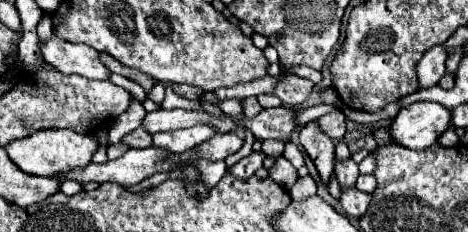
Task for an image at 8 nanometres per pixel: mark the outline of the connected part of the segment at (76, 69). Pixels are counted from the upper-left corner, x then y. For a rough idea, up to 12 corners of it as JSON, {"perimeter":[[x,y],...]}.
{"perimeter":[[56,35],[38,45],[60,73],[108,79],[98,51]]}

